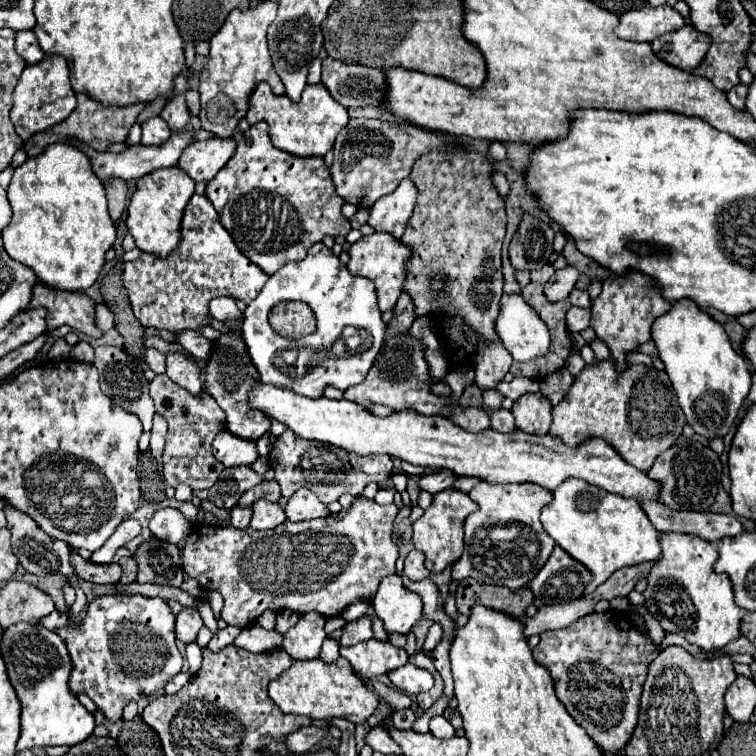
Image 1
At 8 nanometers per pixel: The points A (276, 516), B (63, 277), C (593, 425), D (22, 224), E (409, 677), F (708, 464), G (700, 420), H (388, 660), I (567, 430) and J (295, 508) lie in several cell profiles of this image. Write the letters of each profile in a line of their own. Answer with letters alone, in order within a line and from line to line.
A
B D
C I
E
F
G
H
J

